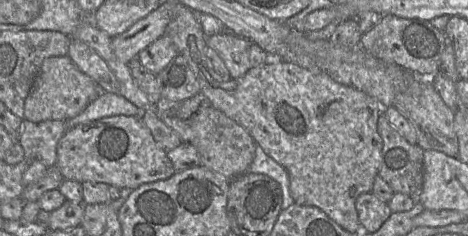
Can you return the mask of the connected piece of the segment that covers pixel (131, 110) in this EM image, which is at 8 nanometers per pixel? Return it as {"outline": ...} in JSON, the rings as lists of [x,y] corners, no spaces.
{"outline":[[[103,92],[96,100],[90,103],[76,117],[66,120],[67,128],[72,129],[78,124],[117,115],[141,116],[143,111],[131,103],[121,94]]]}

